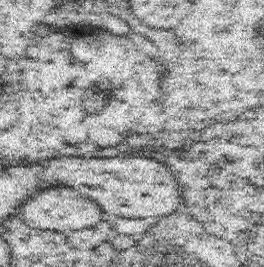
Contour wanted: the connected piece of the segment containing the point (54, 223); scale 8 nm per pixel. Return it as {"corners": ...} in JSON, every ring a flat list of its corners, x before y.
{"corners":[[57,185,38,192,32,200,26,200,22,204,20,216,34,228,39,230,50,229,58,231,75,231,100,224,107,216,104,216,104,208,96,204,89,196,67,185]]}

